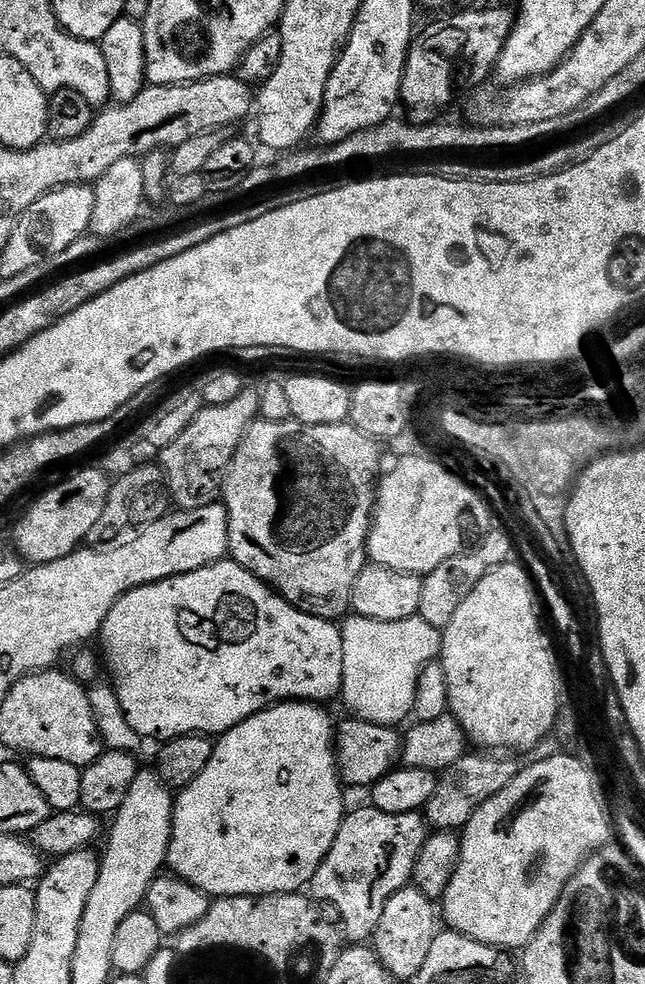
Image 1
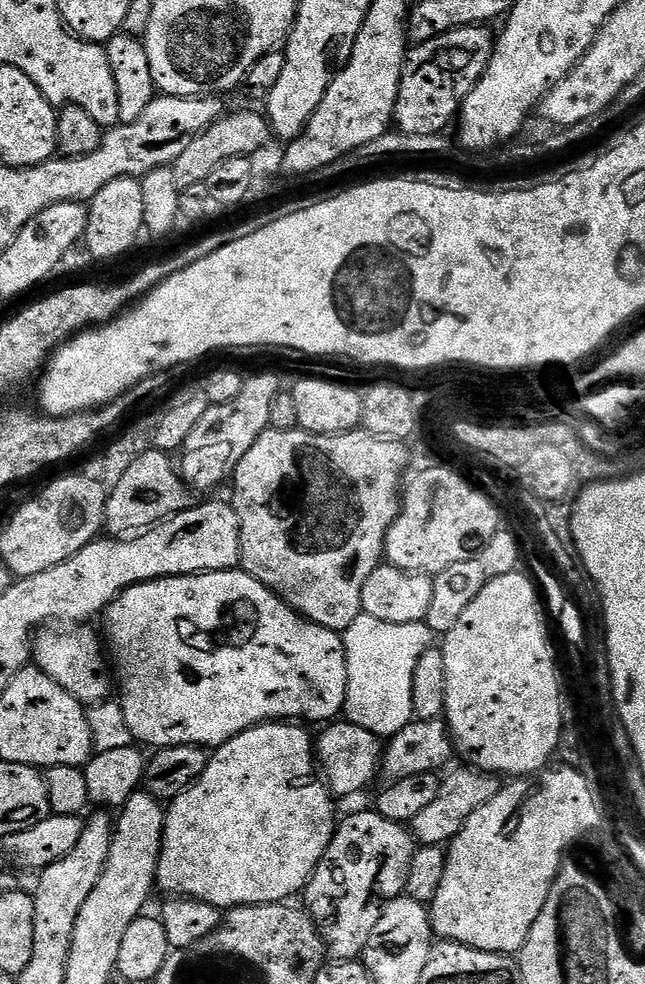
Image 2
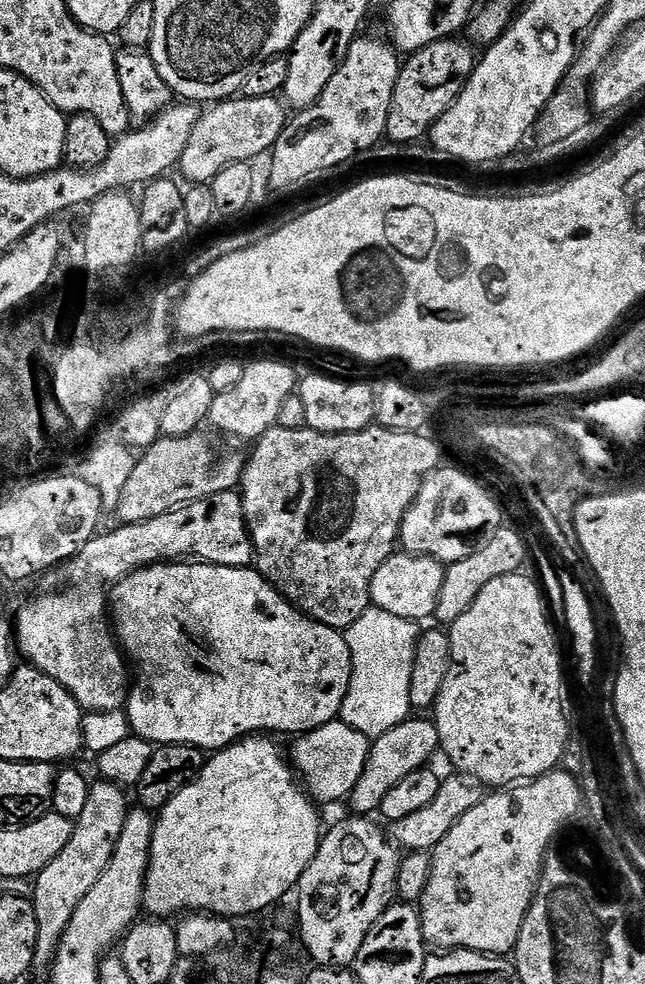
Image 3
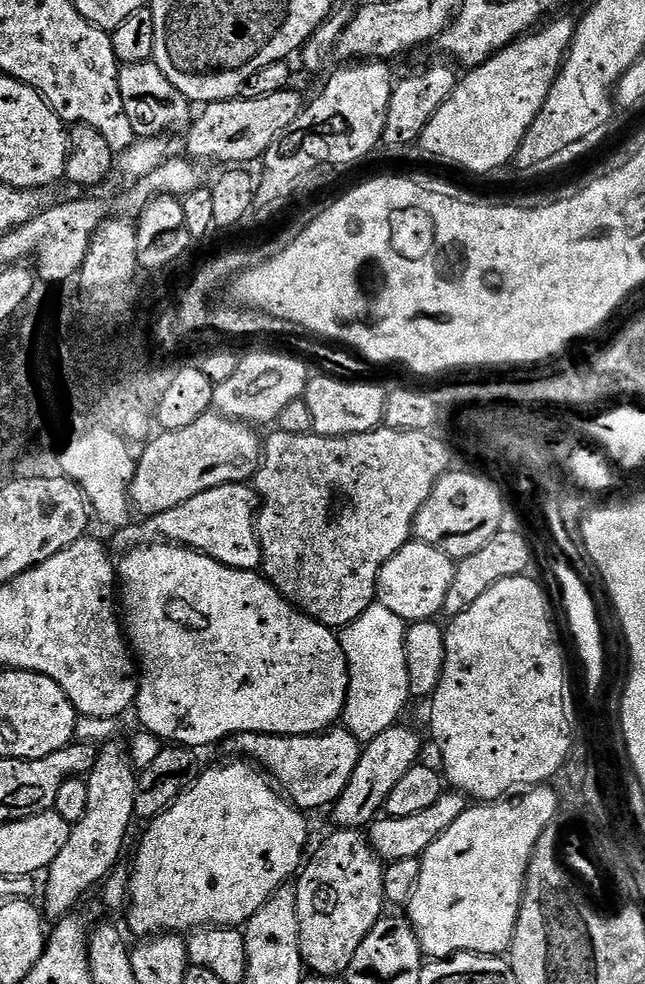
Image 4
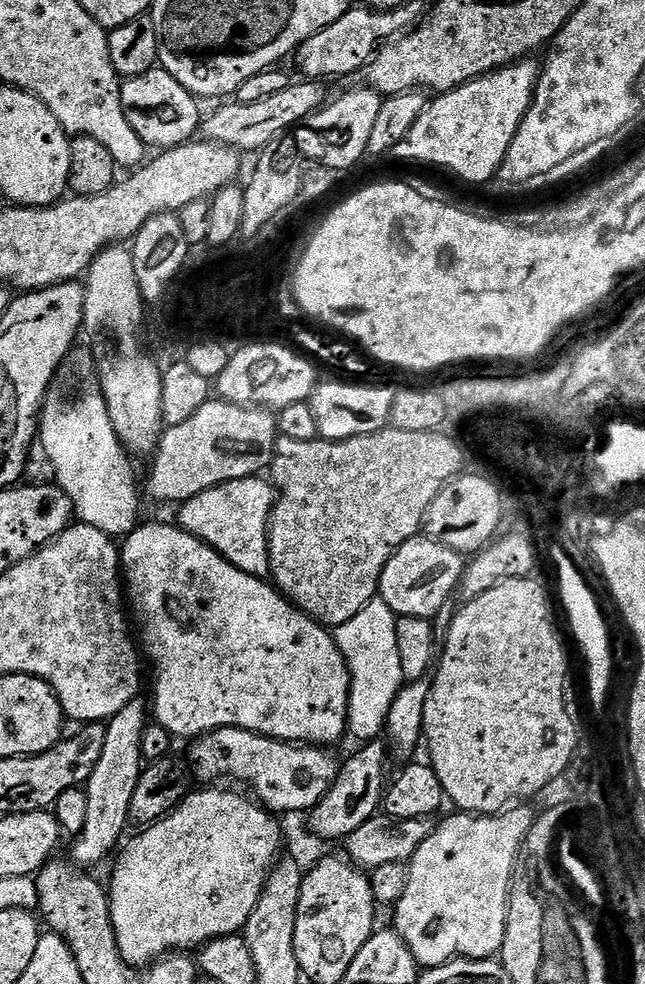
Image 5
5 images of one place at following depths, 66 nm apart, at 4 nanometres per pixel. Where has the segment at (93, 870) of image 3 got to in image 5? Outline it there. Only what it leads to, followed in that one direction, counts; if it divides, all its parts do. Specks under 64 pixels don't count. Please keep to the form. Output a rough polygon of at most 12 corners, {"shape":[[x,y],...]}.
{"shape":[[131,700],[107,721],[86,785],[77,865],[117,851],[145,763],[150,704]]}

